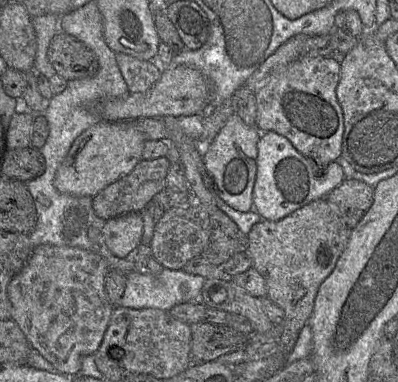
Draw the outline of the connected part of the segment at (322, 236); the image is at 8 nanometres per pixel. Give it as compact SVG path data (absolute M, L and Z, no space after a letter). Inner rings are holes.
M326 198L317 199L314 201L309 202L308 204L304 205L303 207L295 210L294 212L290 213L289 215L285 216L284 218L278 221L269 221L269 220L262 220L256 224L254 224L247 234L247 249L246 252L249 254L252 260L252 267L255 268L261 276L264 278L266 284L266 296L276 305L278 305L284 311L284 321L280 324L280 335L279 335L279 349L274 354L275 357L282 357L283 364L285 362L286 357L289 353L293 350L301 329L303 326L308 322L308 319L312 313L314 300L318 289L321 283L327 278L327 276L332 272L334 269L336 262L338 261L341 253L345 249L347 242L350 238L351 230L342 222L341 218L339 217L337 211L329 204Z

